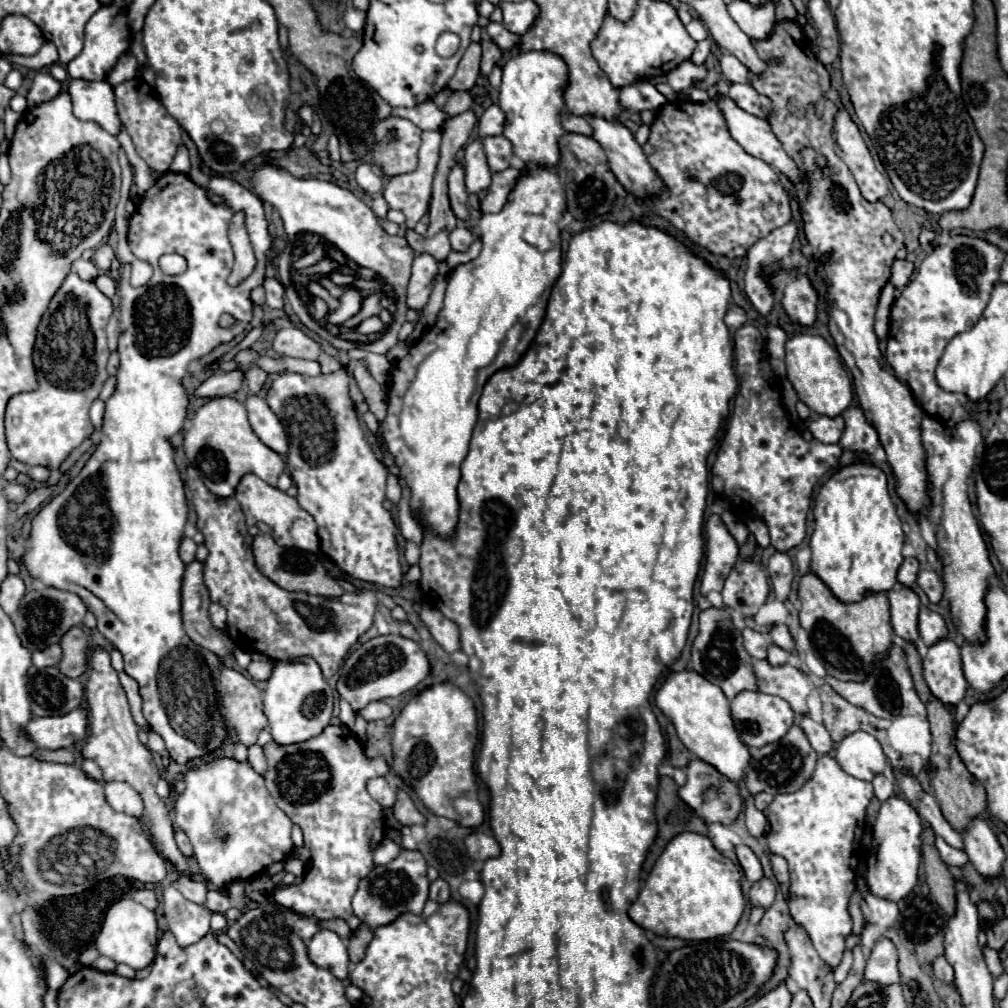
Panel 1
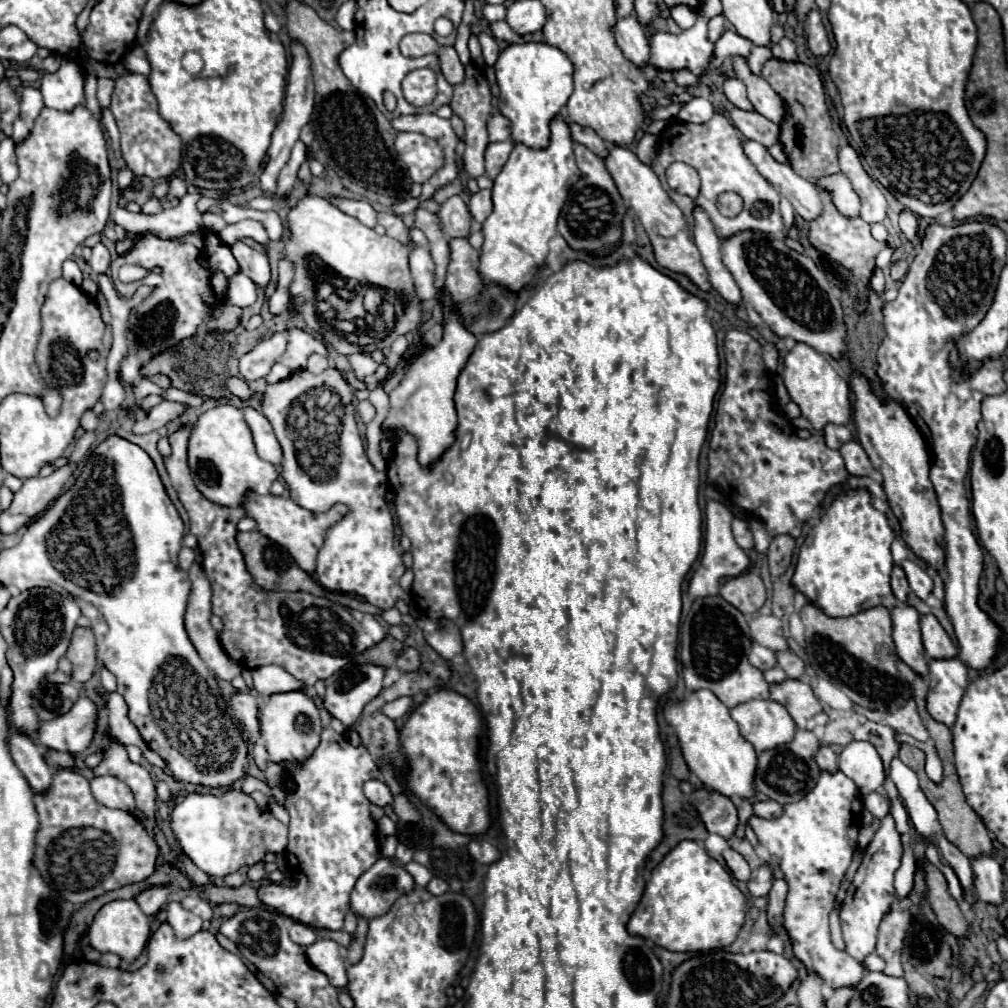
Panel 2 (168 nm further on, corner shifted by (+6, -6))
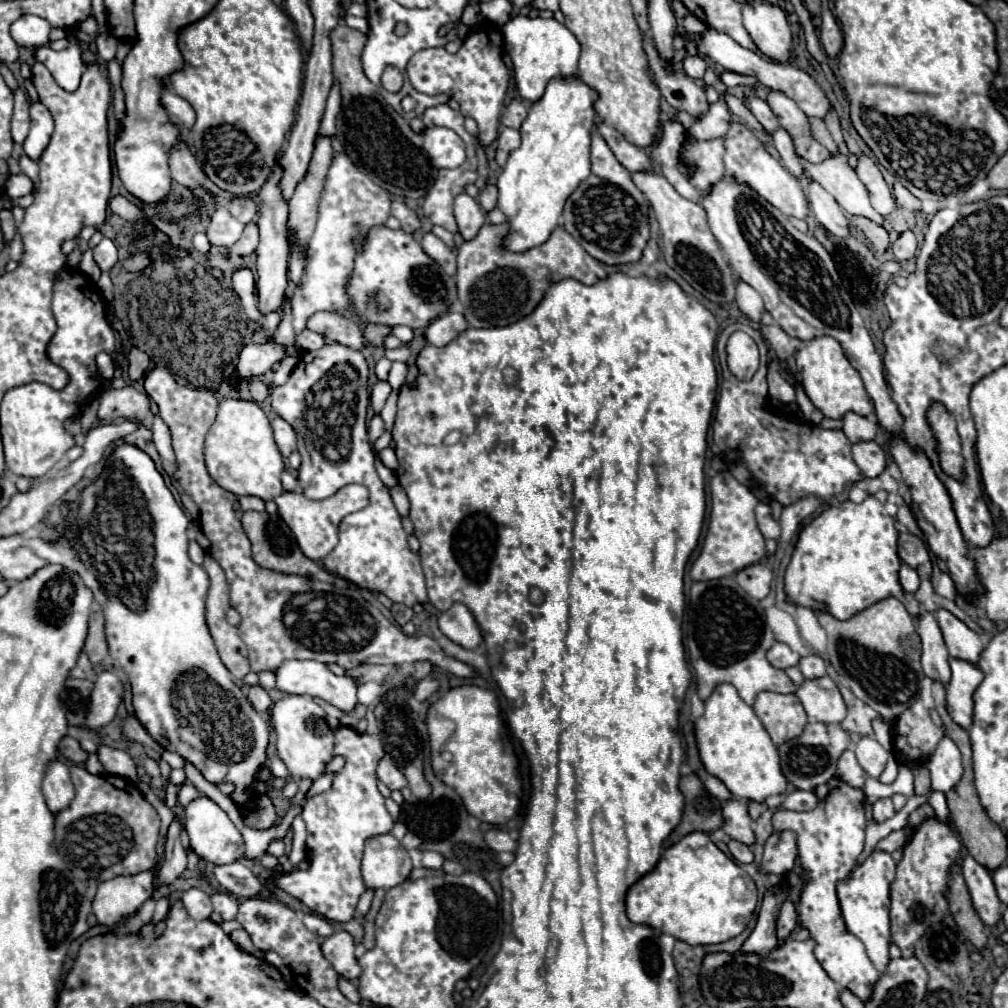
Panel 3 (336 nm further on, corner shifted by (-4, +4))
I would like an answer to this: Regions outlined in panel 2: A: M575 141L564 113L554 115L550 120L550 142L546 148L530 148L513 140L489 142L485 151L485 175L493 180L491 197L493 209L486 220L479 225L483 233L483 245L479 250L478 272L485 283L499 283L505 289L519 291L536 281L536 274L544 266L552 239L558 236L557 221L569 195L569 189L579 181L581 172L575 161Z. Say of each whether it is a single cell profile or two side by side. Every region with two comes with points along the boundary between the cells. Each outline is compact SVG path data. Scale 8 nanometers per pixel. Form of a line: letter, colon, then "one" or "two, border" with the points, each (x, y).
A: two, border (515, 143), (505, 163), (493, 180)

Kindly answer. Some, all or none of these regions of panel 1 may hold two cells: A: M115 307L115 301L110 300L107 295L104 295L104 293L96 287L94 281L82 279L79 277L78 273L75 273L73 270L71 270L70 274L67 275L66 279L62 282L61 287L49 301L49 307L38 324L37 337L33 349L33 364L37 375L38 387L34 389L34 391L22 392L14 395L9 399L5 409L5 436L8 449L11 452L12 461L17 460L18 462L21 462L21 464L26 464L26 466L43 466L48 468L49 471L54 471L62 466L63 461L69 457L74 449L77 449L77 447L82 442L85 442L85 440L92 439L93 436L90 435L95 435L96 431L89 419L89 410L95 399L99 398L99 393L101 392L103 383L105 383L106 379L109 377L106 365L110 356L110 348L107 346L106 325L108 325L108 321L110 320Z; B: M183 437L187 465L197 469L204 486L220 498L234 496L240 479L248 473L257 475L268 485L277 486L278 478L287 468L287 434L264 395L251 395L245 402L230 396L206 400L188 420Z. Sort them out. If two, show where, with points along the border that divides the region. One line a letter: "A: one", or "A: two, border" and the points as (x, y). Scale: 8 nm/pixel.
A: one
B: two, border (244, 402), (247, 419), (253, 432), (265, 444), (285, 458)

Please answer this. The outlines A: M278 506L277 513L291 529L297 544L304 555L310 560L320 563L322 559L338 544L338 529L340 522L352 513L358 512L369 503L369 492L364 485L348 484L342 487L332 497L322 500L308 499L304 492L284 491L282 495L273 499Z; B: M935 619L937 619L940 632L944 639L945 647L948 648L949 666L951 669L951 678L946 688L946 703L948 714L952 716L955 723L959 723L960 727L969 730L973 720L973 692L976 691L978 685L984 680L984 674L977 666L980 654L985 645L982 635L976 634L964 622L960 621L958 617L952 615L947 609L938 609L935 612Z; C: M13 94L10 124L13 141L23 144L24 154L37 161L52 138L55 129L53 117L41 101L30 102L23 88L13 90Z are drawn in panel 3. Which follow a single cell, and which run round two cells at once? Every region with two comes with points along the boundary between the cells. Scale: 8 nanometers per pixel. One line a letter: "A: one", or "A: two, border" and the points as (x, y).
A: one
B: two, border (949, 658), (963, 658), (976, 664)
C: two, border (31, 102), (28, 107), (28, 132), (23, 143)

